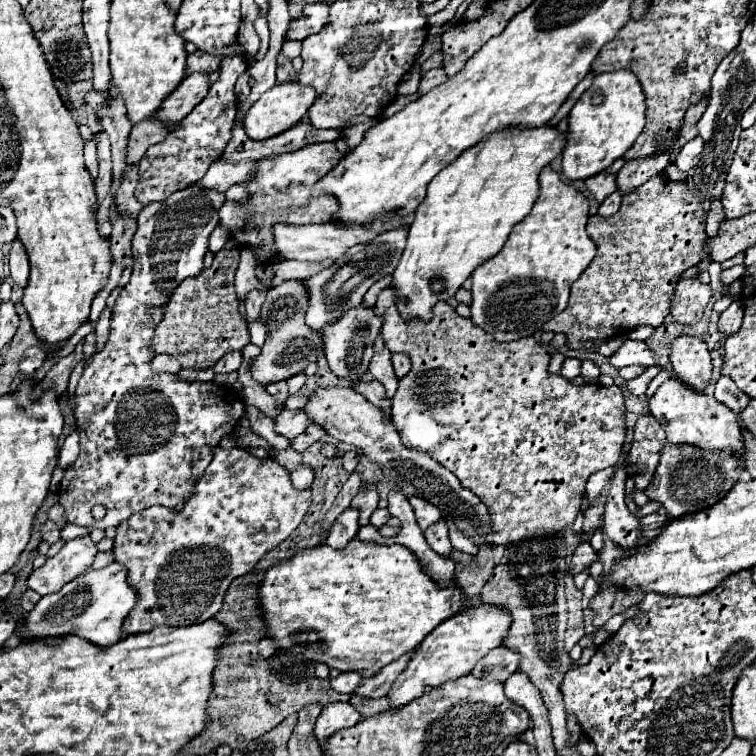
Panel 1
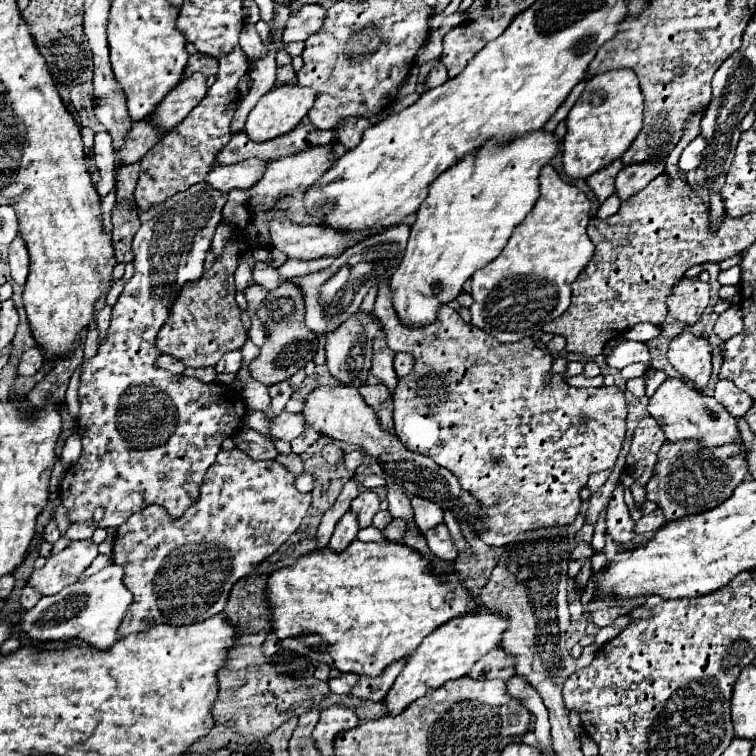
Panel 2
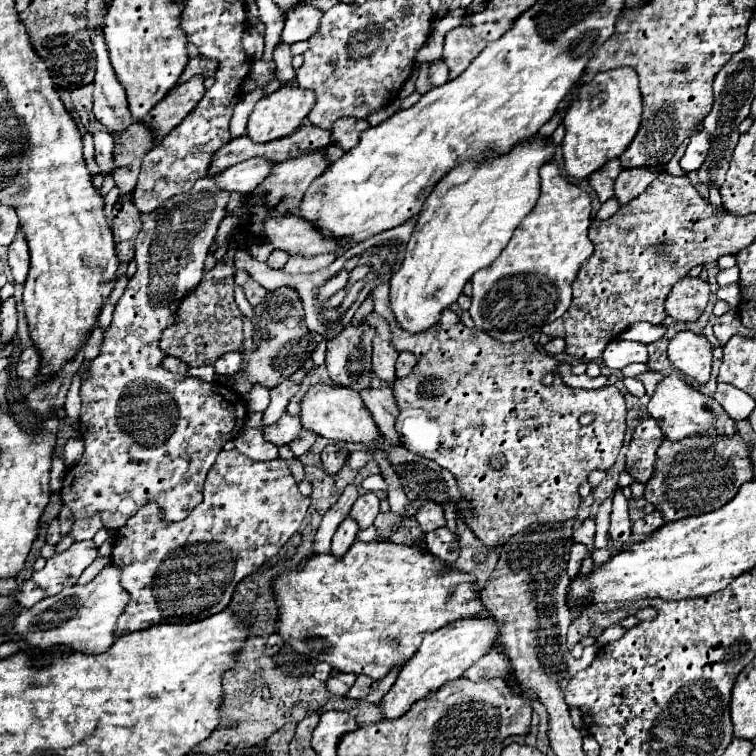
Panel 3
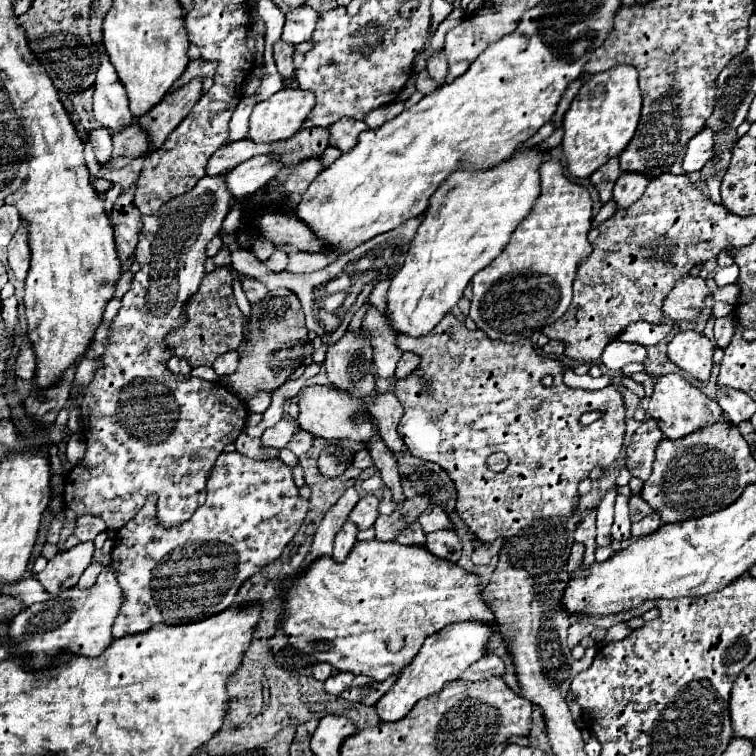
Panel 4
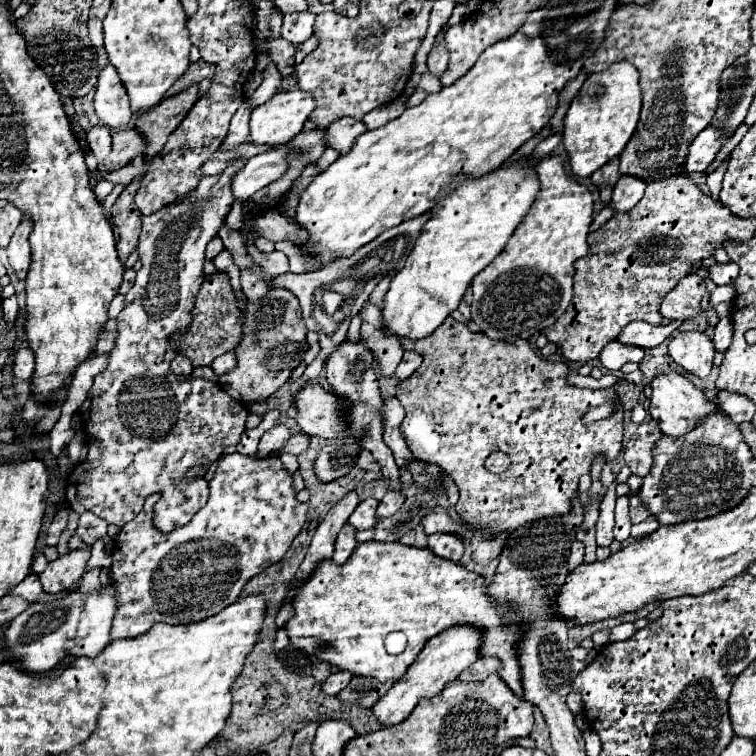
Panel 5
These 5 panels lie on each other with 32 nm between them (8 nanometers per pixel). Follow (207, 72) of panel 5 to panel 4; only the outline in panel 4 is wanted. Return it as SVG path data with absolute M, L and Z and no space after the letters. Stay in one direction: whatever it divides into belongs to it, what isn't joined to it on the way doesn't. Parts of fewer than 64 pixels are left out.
M198 58L198 60L192 60L186 70L190 70L190 80L192 78L206 78L206 76L212 78L214 76L214 70L216 70L216 64Z

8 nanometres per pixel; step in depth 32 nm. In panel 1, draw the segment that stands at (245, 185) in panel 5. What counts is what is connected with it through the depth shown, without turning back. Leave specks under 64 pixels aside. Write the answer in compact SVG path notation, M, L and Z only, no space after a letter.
M216 158L212 162L212 168L196 182L202 188L216 190L216 192L226 192L232 184L236 182L248 182L252 178L252 164L254 160L244 160L244 162L228 162Z

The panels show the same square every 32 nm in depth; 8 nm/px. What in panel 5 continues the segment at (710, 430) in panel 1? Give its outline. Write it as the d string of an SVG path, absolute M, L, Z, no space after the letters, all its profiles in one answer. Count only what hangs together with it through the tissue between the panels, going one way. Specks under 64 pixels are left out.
M668 372L668 374L658 374L652 380L652 398L650 398L650 416L658 422L662 434L670 438L680 438L688 434L688 430L696 428L698 422L702 422L708 414L716 412L716 402L708 400L702 390L698 390L690 380L686 380L678 372Z

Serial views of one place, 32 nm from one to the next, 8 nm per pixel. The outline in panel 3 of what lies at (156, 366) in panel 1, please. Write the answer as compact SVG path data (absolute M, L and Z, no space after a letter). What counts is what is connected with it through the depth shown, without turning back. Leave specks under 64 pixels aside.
M166 356L166 358L162 360L162 366L164 366L166 370L170 370L170 372L182 372L182 374L186 374L186 370L188 370L188 366L186 366L182 360L176 360L176 358L172 358L172 356Z

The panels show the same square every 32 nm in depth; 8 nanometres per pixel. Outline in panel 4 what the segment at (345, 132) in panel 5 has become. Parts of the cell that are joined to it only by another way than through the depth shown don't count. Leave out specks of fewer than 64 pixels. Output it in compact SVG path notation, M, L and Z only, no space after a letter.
M340 118L330 126L330 146L336 146L342 152L348 152L356 146L358 134L364 130L368 130L368 124L364 120Z

